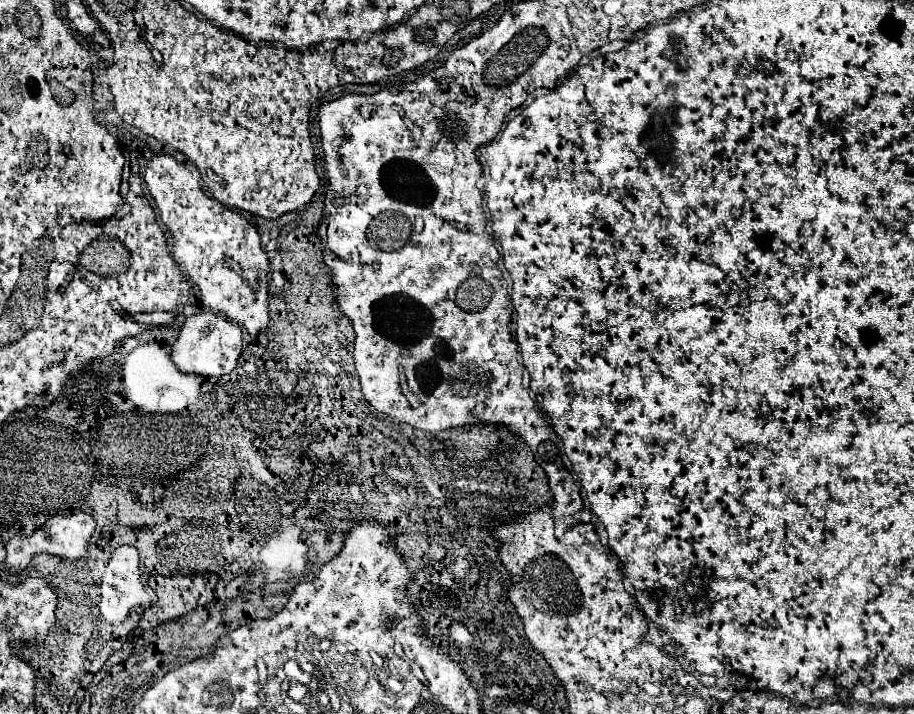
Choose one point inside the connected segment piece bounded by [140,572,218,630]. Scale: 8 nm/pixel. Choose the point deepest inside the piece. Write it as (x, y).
(177, 595)

